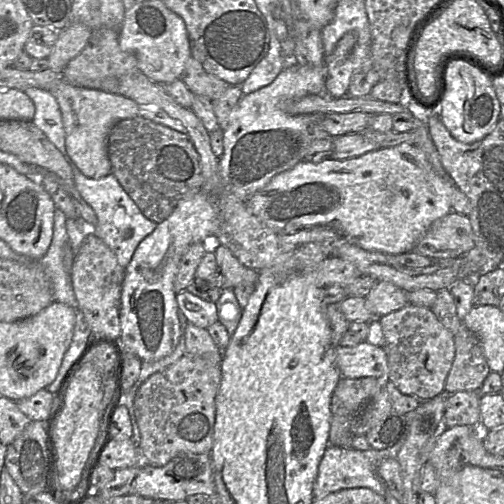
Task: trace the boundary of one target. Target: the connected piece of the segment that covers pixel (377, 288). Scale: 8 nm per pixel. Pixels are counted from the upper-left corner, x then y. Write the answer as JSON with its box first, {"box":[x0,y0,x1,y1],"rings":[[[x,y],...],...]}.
{"box":[365,282,409,317],"rings":[[[377,282],[365,296],[367,308],[377,317],[409,304],[407,291],[391,282]]]}

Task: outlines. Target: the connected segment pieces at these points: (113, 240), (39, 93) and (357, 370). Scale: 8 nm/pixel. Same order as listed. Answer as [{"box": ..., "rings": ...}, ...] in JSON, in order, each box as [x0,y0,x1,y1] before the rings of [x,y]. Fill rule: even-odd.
[{"box":[72,167,157,269],"rings":[[[73,167],[72,171],[77,191],[97,216],[93,235],[100,238],[114,252],[119,265],[126,269],[138,245],[155,230],[157,224],[142,214],[113,173],[104,178],[93,179],[84,176],[76,167]],[[124,229],[131,230],[128,239],[121,236]]]},{"box":[25,88,66,155],"rings":[[[28,88],[25,90],[25,94],[35,106],[35,114],[31,122],[47,136],[62,154],[66,155],[62,115],[55,97],[49,91],[36,88]]]},{"box":[336,342,389,381],"rings":[[[361,342],[355,346],[339,346],[336,363],[343,378],[374,377],[388,381],[389,367],[382,346]]]}]

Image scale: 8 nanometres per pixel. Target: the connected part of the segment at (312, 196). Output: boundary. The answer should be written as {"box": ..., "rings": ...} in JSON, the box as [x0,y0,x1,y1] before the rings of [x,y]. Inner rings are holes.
{"box":[245,142,457,254],"rings":[[[402,142],[396,146],[383,147],[378,150],[370,151],[363,155],[344,160],[328,159],[318,163],[314,163],[310,160],[301,161],[293,168],[274,176],[263,189],[251,195],[245,202],[245,205],[263,225],[275,233],[281,241],[285,241],[287,243],[302,246],[313,242],[349,242],[366,251],[402,254],[411,252],[431,225],[436,220],[452,211],[452,193],[456,188],[457,187],[451,181],[449,176],[444,177],[433,169],[425,153],[420,148],[415,146],[413,143]]]}

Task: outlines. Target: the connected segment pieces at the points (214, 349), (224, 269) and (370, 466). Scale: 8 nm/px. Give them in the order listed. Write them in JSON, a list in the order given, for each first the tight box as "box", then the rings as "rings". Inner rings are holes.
[{"box":[183,323,223,366],"rings":[[[185,323],[183,342],[187,353],[199,356],[216,366],[221,365],[223,350],[213,341],[207,329]]]},{"box":[211,244,258,289],"rings":[[[214,244],[211,247],[223,276],[222,289],[234,288],[241,283],[257,283],[258,271],[244,266],[225,246]]]},{"box":[313,445,400,499],"rings":[[[329,445],[318,466],[317,477],[313,484],[314,499],[322,499],[330,493],[352,488],[368,488],[385,496],[387,487],[378,474],[378,467],[381,461],[386,458],[397,459],[399,449],[400,446],[394,446],[385,450],[359,451]]]}]

